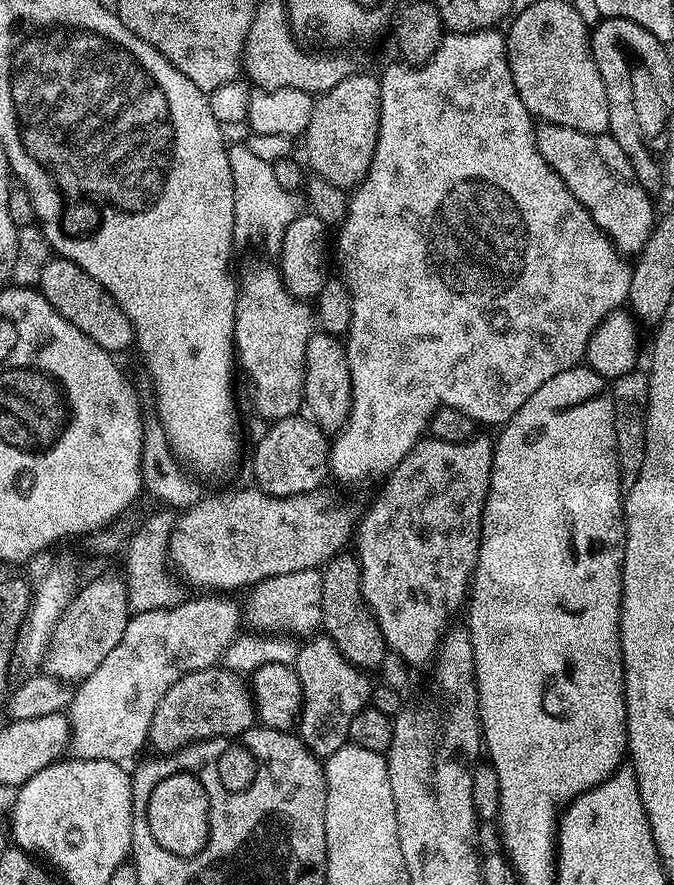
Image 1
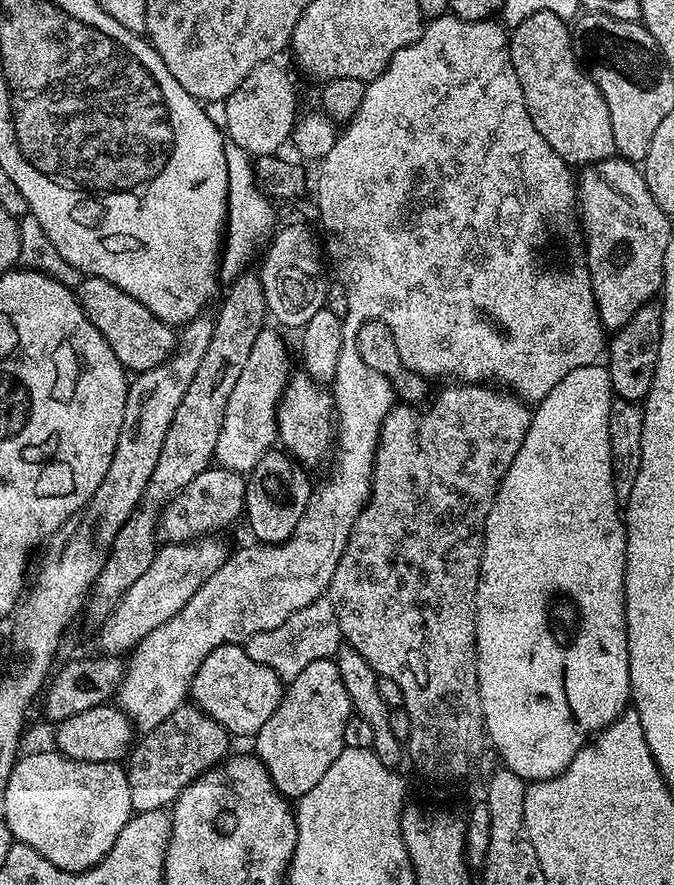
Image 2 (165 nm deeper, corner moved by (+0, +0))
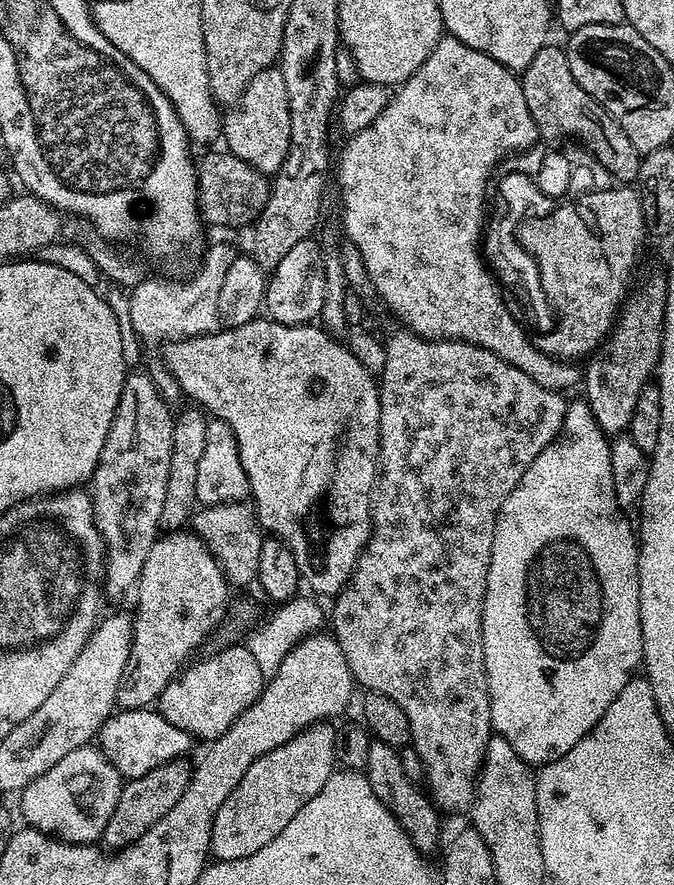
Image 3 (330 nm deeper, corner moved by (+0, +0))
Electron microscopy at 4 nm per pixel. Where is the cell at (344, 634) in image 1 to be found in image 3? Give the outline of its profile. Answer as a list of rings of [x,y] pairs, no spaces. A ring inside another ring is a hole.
[[[373,739],[369,746],[369,754],[367,755],[363,771],[367,775],[374,794],[378,794],[382,806],[386,806],[386,810],[390,810],[390,814],[394,814],[394,818],[400,823],[402,830],[406,830],[410,842],[414,842],[414,846],[418,851],[431,854],[436,847],[441,847],[441,813],[438,811],[436,805],[432,803],[431,799],[421,791],[418,785],[410,782],[406,769],[402,767],[400,754],[397,749],[392,748],[386,742]]]

